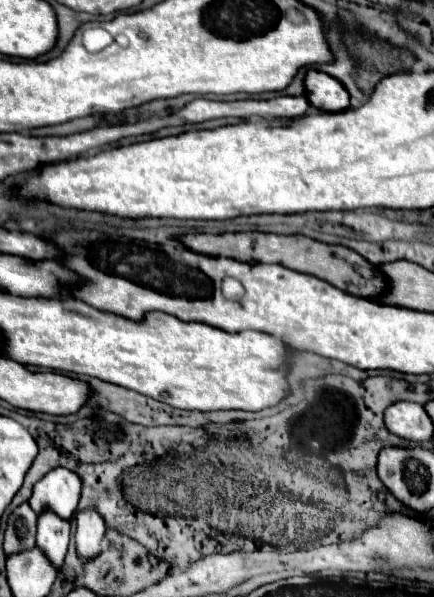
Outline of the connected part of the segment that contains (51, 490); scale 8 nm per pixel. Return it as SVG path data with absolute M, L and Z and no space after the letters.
M54 468L36 486L28 500L36 514L54 512L62 520L70 520L80 500L80 478L68 468Z

